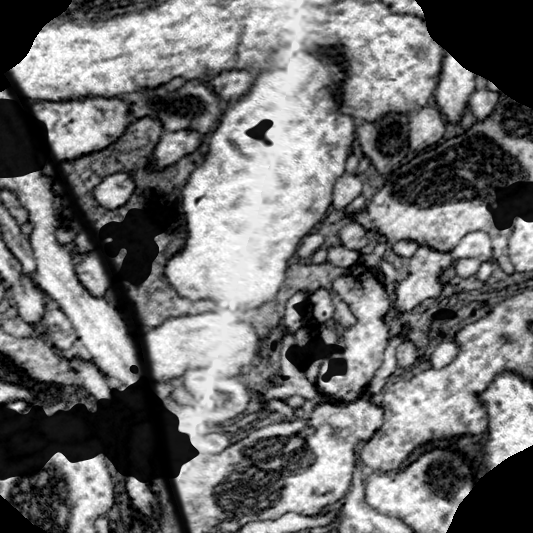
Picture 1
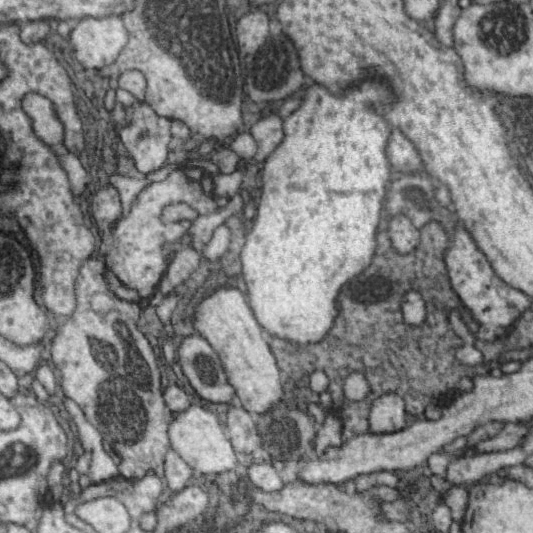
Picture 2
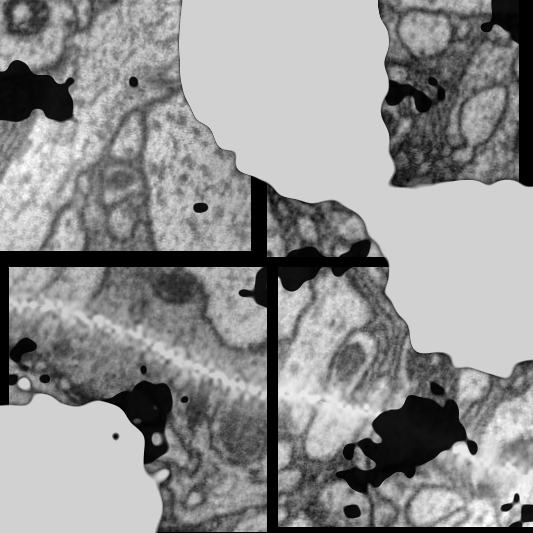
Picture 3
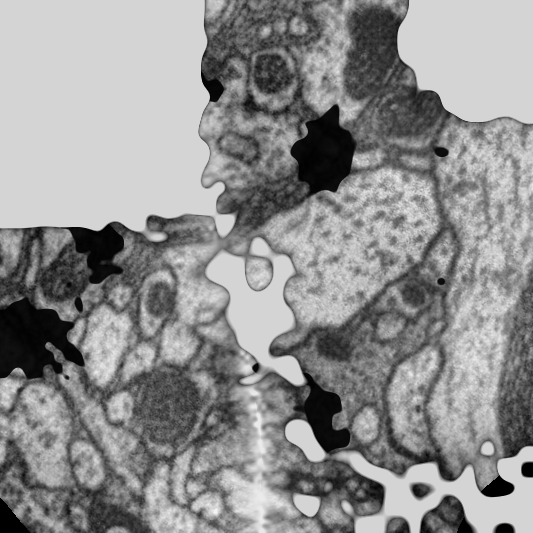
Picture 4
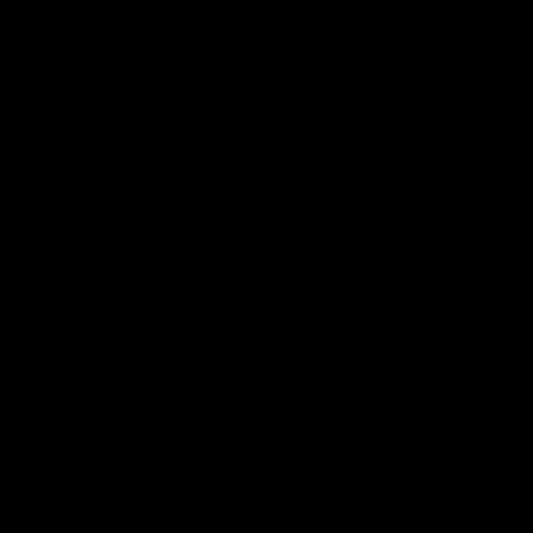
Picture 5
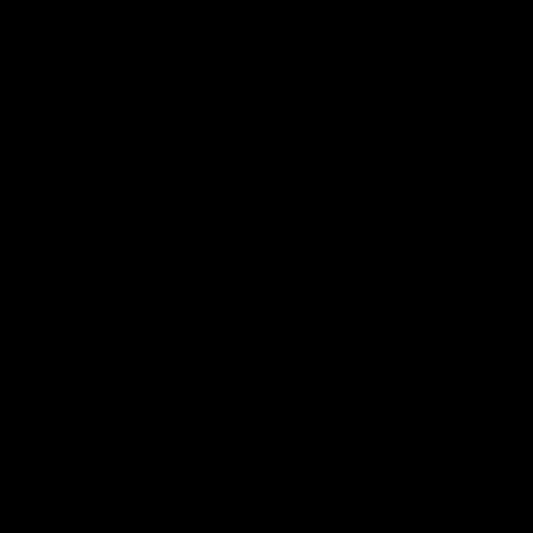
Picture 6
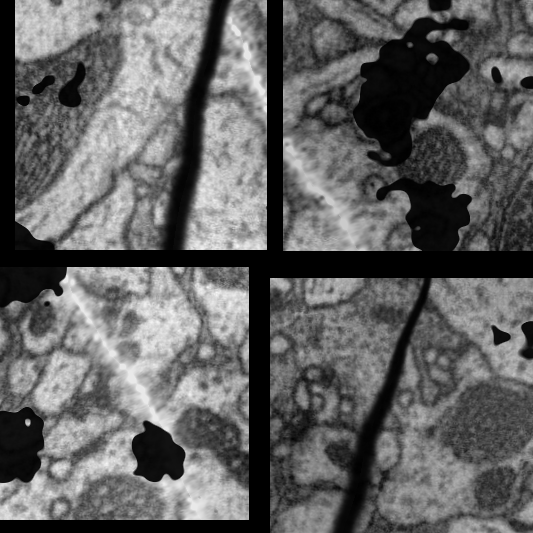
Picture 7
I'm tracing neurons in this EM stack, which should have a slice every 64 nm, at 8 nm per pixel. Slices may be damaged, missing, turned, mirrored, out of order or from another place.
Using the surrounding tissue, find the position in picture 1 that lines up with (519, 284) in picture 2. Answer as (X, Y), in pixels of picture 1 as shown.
(56, 98)

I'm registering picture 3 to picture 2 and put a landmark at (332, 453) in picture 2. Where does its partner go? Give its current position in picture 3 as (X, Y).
(198, 448)

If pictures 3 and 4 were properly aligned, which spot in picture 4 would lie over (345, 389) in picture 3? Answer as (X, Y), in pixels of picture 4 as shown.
(142, 324)

